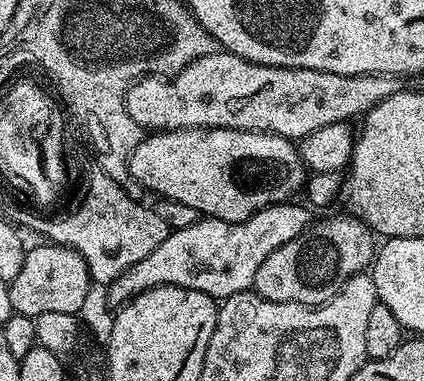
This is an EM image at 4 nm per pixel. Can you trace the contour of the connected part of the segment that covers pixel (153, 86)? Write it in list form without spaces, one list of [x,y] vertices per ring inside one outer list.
[[[229,53],[200,57],[177,72],[174,83],[158,78],[162,77],[147,77],[126,91],[128,113],[143,128],[177,131],[179,127],[223,127],[268,131],[291,141],[301,141],[324,125],[354,121],[357,115],[364,117],[400,89],[393,75],[341,75],[299,67],[269,67]]]

